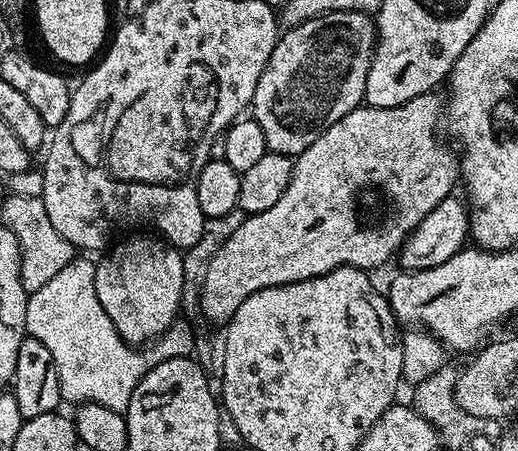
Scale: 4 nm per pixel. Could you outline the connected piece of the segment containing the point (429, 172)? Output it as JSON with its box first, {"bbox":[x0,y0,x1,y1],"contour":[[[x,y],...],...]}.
{"bbox":[198,91,458,326],"contour":[[[430,91],[402,106],[393,108],[369,108],[367,106],[355,108],[350,110],[350,114],[346,114],[346,118],[338,118],[338,122],[334,122],[334,126],[330,126],[321,136],[314,138],[314,142],[310,142],[310,146],[306,146],[306,150],[302,150],[302,154],[295,157],[290,174],[290,186],[286,186],[282,198],[278,198],[278,202],[274,202],[274,206],[270,206],[270,210],[262,210],[253,216],[245,215],[242,226],[238,226],[238,230],[234,230],[234,234],[230,234],[230,238],[226,238],[226,242],[222,242],[222,246],[216,251],[214,258],[210,258],[210,266],[206,266],[204,279],[198,285],[201,314],[210,323],[224,326],[234,314],[234,310],[238,310],[238,306],[242,306],[242,302],[246,302],[246,298],[250,298],[250,294],[258,294],[258,290],[302,282],[306,278],[318,278],[335,268],[373,270],[372,268],[382,267],[391,256],[393,259],[404,244],[404,239],[416,229],[418,222],[422,222],[422,218],[426,218],[426,214],[430,214],[430,210],[438,207],[446,197],[453,195],[452,187],[455,184],[457,187],[458,184],[457,157],[454,155],[453,149],[451,152],[436,137],[435,128],[439,124],[441,127],[442,124],[442,100],[441,97],[439,100],[436,95],[435,91]]]}

